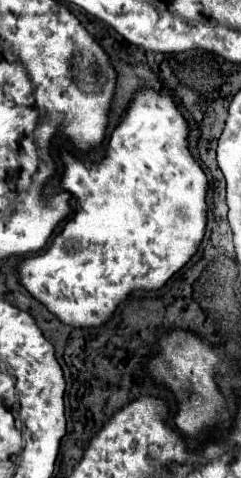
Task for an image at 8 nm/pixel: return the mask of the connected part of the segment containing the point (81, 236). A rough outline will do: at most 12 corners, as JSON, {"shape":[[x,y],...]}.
{"shape":[[138,92],[80,210],[20,282],[104,324],[196,252],[208,180],[174,100]]}

